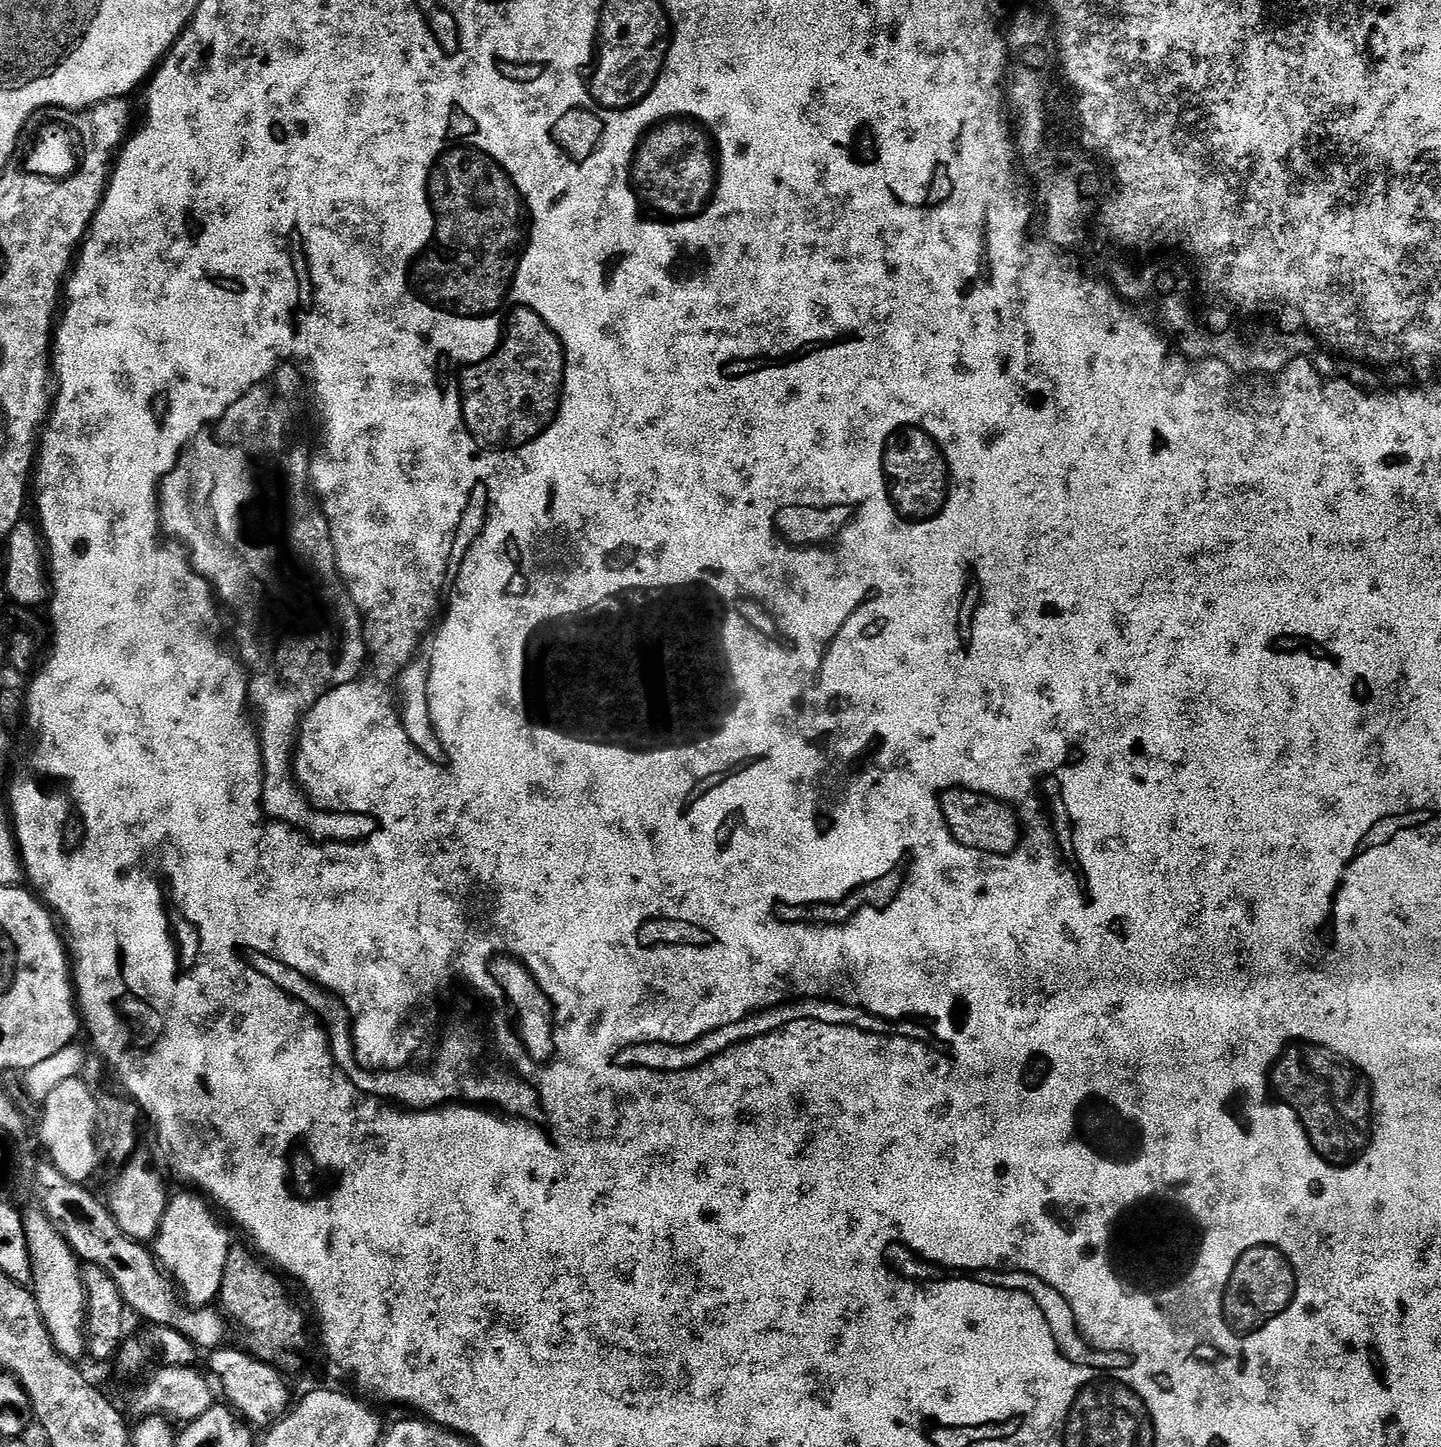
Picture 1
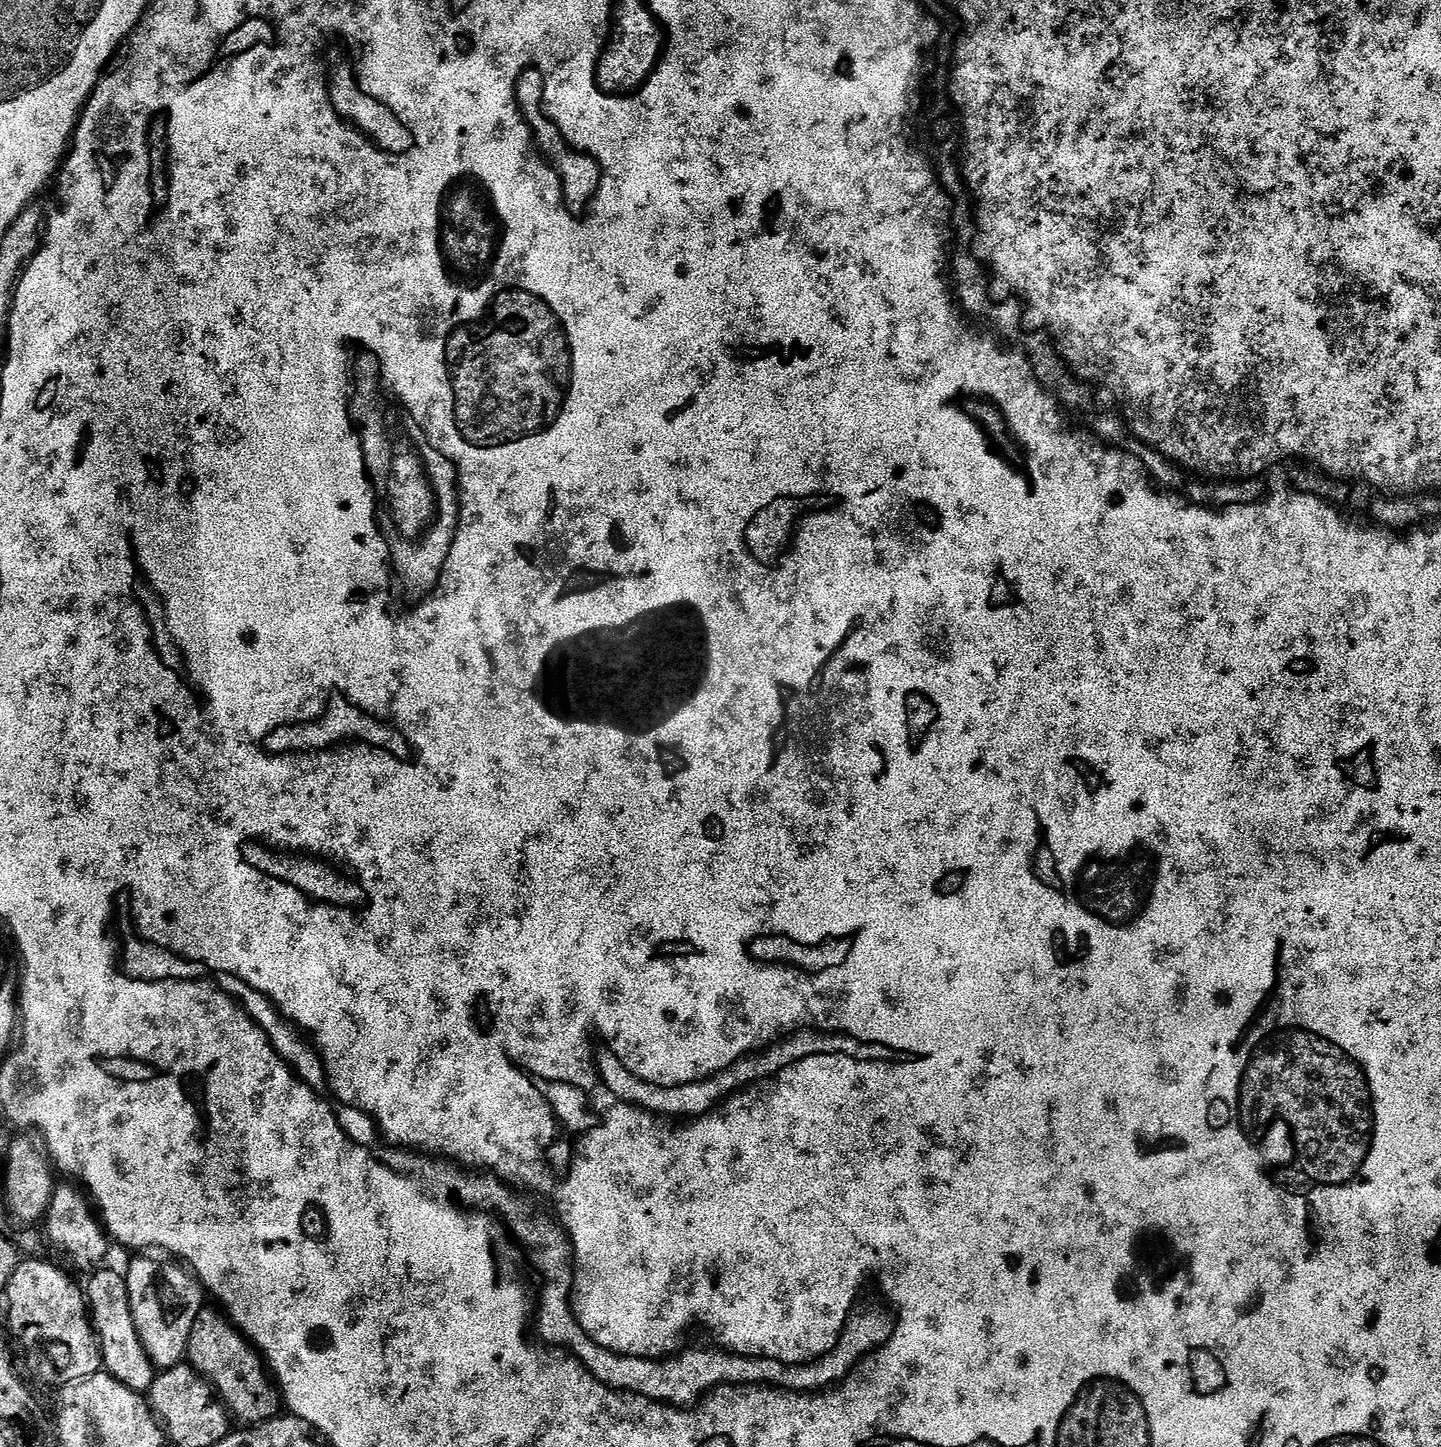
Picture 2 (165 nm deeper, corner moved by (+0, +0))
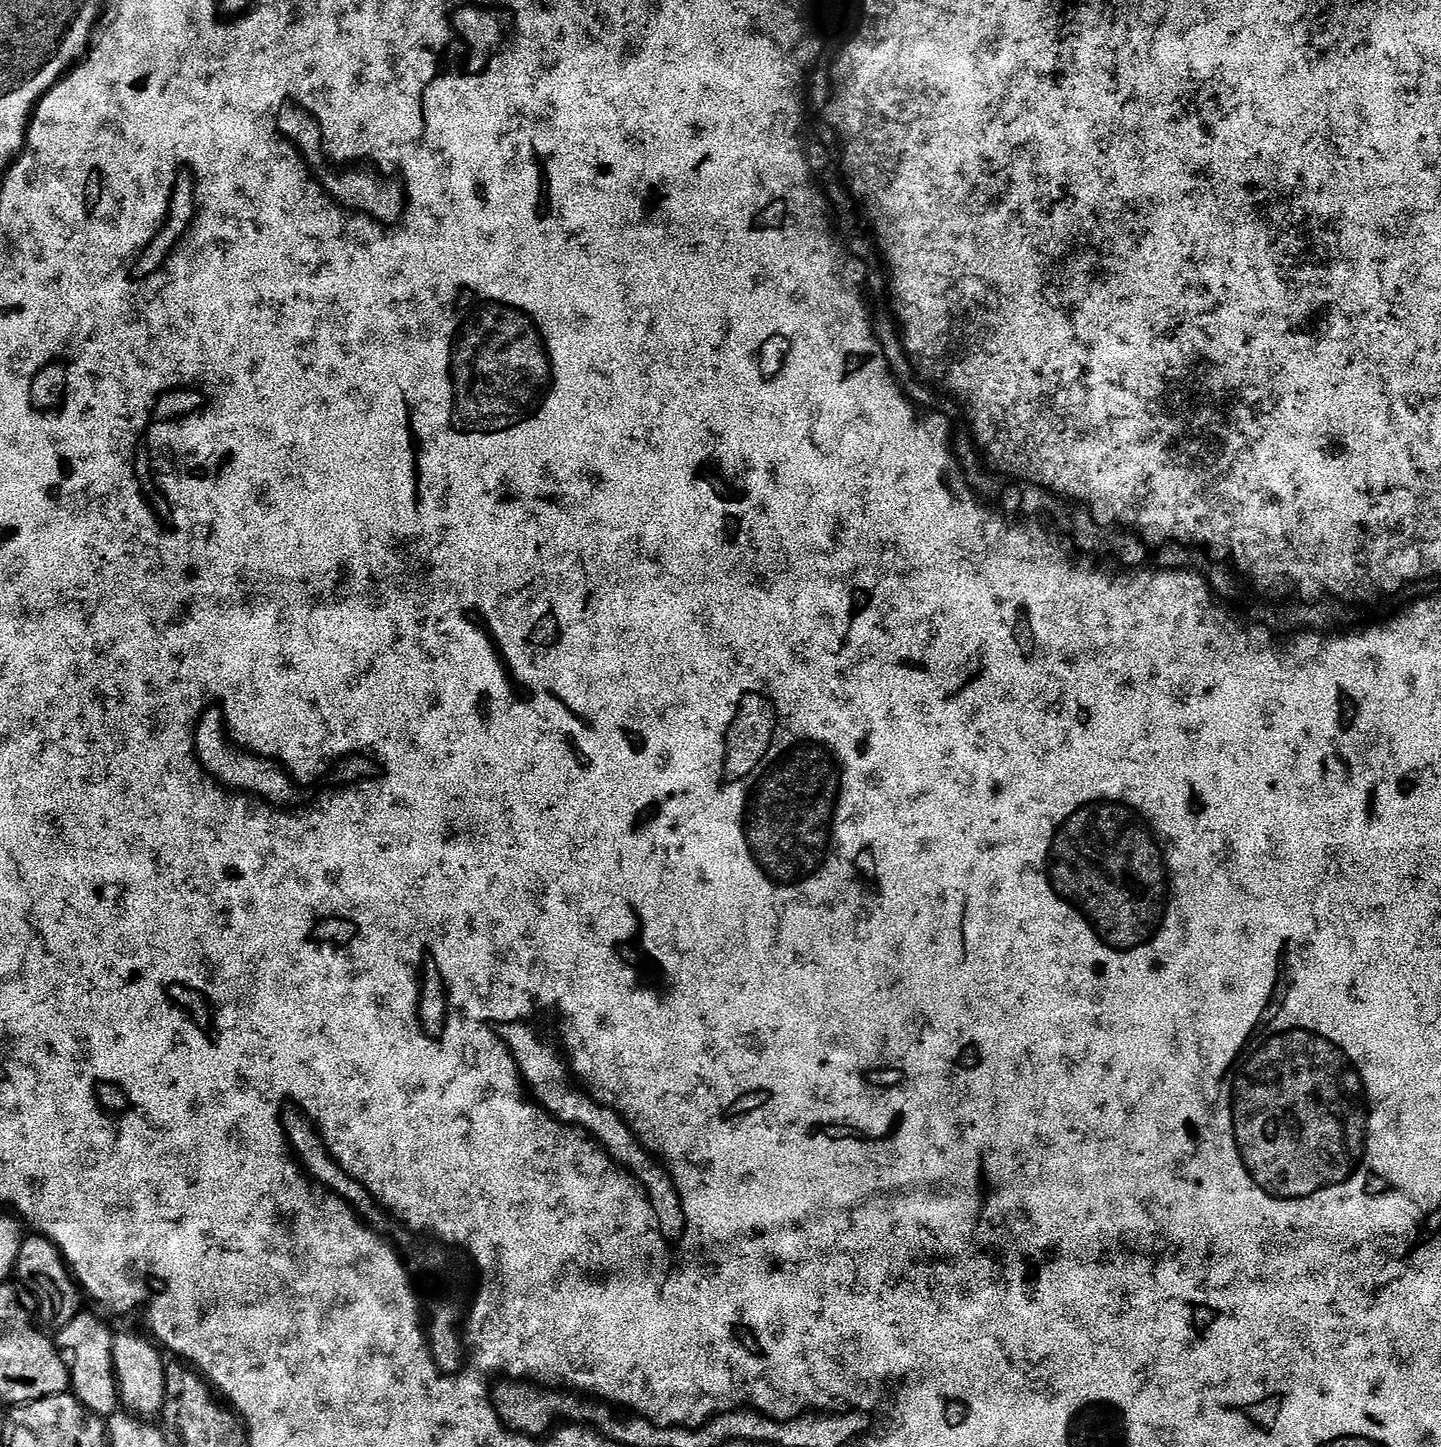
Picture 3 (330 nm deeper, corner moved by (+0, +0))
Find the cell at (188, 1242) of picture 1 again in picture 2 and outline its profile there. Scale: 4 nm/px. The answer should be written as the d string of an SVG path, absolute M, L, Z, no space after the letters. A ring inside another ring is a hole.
M176 1262L168 1263L172 1264L161 1266L160 1276L144 1268L132 1268L126 1272L136 1334L156 1370L173 1368L187 1357L190 1330L194 1330L194 1322L206 1301L206 1293L200 1287L200 1281L187 1267Z

